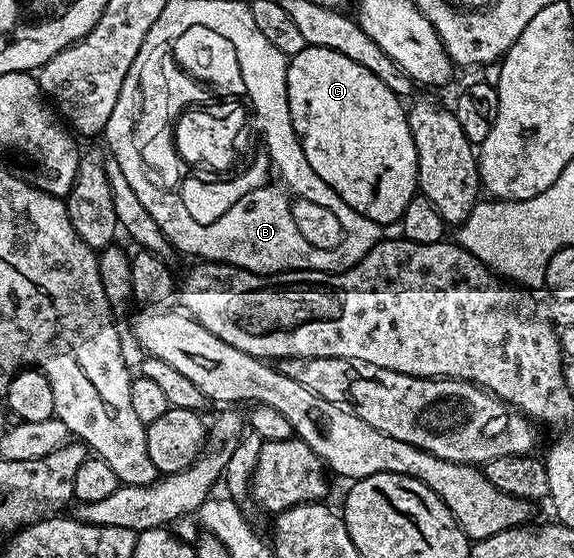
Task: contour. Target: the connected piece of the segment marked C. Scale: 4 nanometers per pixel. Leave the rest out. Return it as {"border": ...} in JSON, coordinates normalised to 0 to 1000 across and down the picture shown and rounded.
{"border":[[[533,82],[521,97],[502,102],[502,111],[500,183],[507,190],[507,219],[524,251],[528,276],[535,276],[535,290],[542,290],[542,305],[549,305],[611,376],[655,401],[690,403],[702,376],[709,376],[709,362],[730,344],[726,271],[700,174],[660,147],[639,118],[625,118],[625,111],[611,111],[605,97],[584,90]]]}

